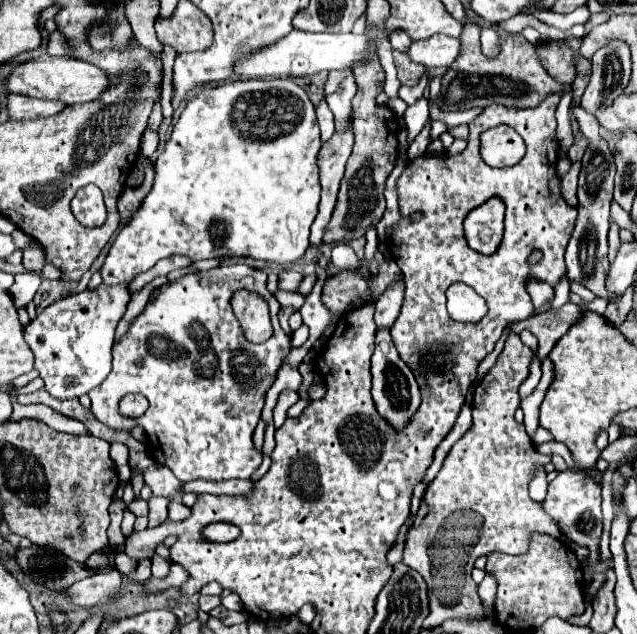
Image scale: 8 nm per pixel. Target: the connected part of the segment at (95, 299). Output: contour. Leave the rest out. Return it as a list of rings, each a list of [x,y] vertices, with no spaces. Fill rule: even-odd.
[[[102,284],[96,290],[84,290],[56,300],[24,328],[24,338],[36,358],[34,368],[50,396],[58,400],[80,398],[110,374],[114,330],[126,312],[128,300],[128,284]]]

